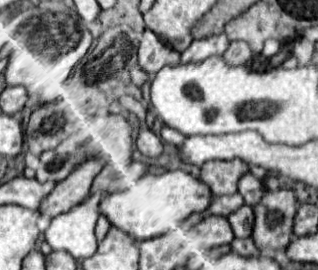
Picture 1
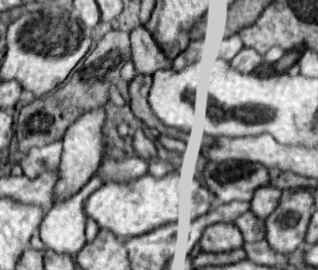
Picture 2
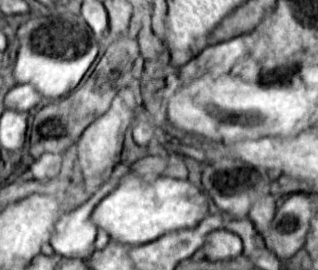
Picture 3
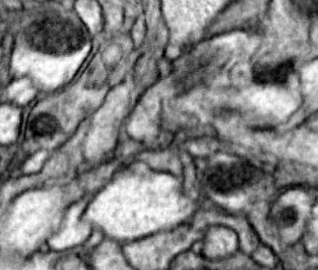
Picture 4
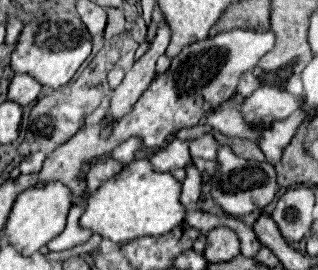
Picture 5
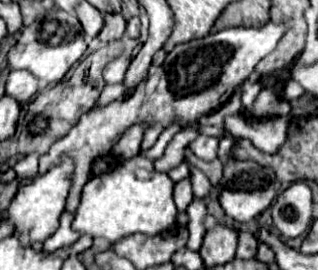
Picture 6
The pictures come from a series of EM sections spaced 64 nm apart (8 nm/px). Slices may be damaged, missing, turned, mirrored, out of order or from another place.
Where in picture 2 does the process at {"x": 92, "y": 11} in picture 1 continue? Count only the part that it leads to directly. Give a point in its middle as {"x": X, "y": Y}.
{"x": 88, "y": 11}

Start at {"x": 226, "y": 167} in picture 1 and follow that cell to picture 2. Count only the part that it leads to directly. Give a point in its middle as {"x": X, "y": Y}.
{"x": 233, "y": 182}

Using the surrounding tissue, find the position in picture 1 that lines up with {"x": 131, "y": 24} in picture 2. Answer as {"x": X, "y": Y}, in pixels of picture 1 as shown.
{"x": 131, "y": 21}

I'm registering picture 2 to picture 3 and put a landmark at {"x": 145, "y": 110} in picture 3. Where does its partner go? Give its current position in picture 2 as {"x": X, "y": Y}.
{"x": 130, "y": 104}

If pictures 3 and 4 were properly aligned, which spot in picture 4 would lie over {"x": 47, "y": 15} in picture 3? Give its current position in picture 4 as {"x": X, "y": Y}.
{"x": 40, "y": 11}

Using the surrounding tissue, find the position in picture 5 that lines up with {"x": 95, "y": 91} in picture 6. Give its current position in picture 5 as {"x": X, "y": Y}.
{"x": 100, "y": 93}

